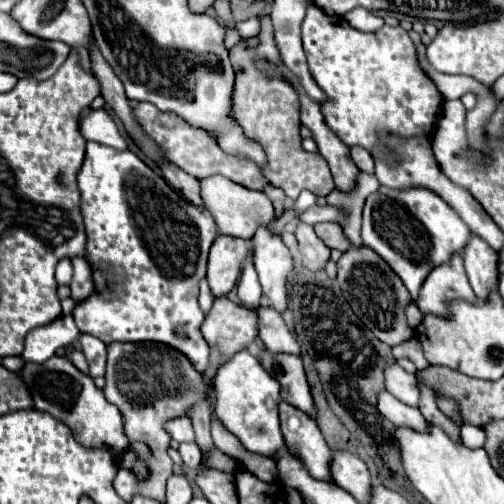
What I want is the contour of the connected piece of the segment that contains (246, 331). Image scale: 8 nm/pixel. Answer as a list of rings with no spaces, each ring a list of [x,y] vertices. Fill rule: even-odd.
[[[217,297],[217,299],[213,301],[211,311],[207,313],[207,317],[205,317],[205,321],[203,321],[201,331],[203,331],[205,339],[207,339],[209,345],[211,345],[211,351],[215,353],[215,357],[211,357],[211,369],[205,371],[205,377],[207,377],[207,379],[213,379],[215,369],[221,365],[221,361],[227,361],[227,359],[233,357],[235,353],[247,349],[247,345],[257,339],[257,335],[259,335],[257,313],[251,311],[251,309],[239,307],[237,303],[233,303],[233,301],[227,299],[227,297]]]

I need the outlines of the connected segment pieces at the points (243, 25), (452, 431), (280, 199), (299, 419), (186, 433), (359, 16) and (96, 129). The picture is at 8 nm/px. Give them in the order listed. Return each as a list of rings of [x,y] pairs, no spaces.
[[[247,19],[247,21],[241,21],[235,25],[239,35],[255,35],[259,33],[259,21],[257,19]]]
[[[421,385],[421,403],[419,403],[419,411],[423,413],[423,417],[431,423],[435,423],[437,427],[443,427],[451,437],[459,437],[459,425],[455,421],[451,421],[447,415],[443,415],[435,403],[435,393],[431,393],[431,389],[427,389],[425,385]]]
[[[265,185],[265,189],[263,189],[263,193],[273,201],[273,207],[275,207],[275,221],[283,215],[283,211],[285,211],[285,199],[287,199],[287,195],[283,193],[283,189],[277,189],[277,187],[273,187],[273,185]]]
[[[285,401],[279,403],[279,421],[287,451],[307,467],[311,477],[333,483],[331,449],[323,441],[317,421]]]
[[[179,417],[175,421],[167,423],[167,433],[173,435],[175,441],[179,443],[195,443],[195,433],[193,433],[193,423],[189,417]]]
[[[353,9],[345,15],[345,19],[359,31],[377,31],[385,25],[383,17],[379,15],[373,15],[371,11],[365,11],[365,9]]]
[[[105,109],[91,111],[89,117],[81,121],[81,133],[87,141],[97,141],[101,145],[113,147],[117,151],[127,151],[127,141],[121,137],[115,121]]]

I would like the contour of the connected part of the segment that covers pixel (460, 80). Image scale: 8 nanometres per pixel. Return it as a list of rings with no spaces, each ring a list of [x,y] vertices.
[[[425,45],[417,47],[419,59],[421,59],[421,67],[423,71],[437,83],[437,89],[443,93],[445,101],[447,99],[459,99],[463,93],[467,93],[467,89],[479,89],[479,81],[475,81],[473,77],[467,75],[443,75],[439,71],[431,71],[429,63],[425,61]]]

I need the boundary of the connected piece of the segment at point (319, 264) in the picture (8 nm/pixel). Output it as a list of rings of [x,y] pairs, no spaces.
[[[299,223],[295,235],[297,235],[297,241],[299,241],[299,253],[301,253],[303,265],[311,271],[325,269],[325,265],[331,257],[331,253],[329,253],[331,249],[315,235],[313,227],[305,225],[305,223]]]

